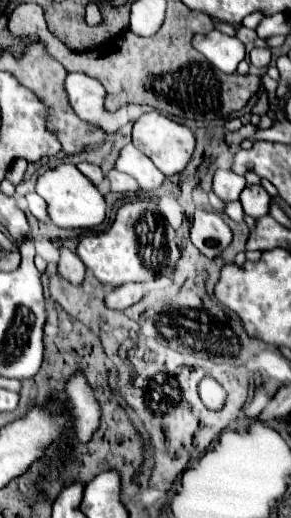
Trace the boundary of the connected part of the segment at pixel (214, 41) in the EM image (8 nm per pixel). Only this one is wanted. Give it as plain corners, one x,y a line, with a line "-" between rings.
217,29
207,35
195,35
193,47
225,73
235,73
245,57
245,45
237,37
229,37

